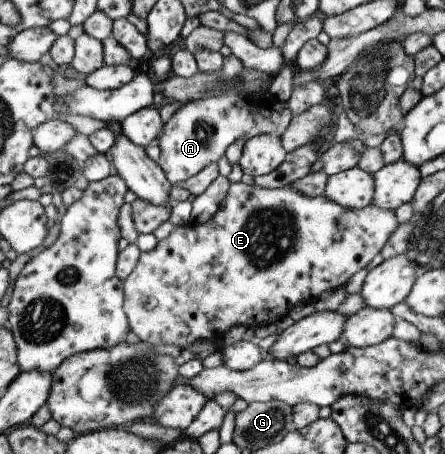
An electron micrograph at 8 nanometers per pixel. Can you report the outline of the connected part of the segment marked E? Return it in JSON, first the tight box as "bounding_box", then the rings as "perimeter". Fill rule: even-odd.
{"bounding_box":[122,183,398,350],"perimeter":[[[228,183],[224,203],[205,223],[194,225],[189,222],[179,227],[174,226],[168,237],[157,241],[154,249],[139,253],[136,266],[122,282],[123,311],[128,321],[129,331],[134,333],[140,342],[146,342],[150,346],[176,345],[182,350],[196,341],[219,341],[228,329],[236,325],[258,327],[260,324],[274,323],[287,316],[289,310],[299,303],[314,302],[323,291],[333,290],[344,285],[349,277],[365,268],[372,261],[372,258],[380,252],[398,225],[394,212],[378,209],[372,205],[349,210],[336,205],[336,203],[330,203],[324,196],[308,197],[302,195],[289,185],[278,189],[260,189],[260,187],[255,188],[241,183]]]}

